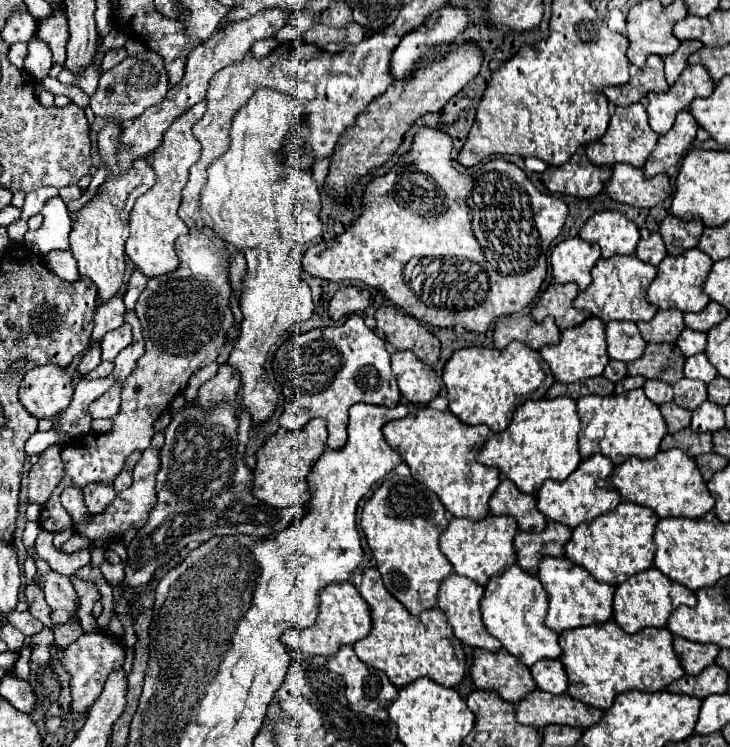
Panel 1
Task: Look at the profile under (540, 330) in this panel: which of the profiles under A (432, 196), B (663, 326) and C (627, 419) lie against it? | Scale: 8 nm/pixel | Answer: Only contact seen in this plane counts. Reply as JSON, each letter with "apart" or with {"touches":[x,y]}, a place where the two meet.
{"A":{"touches":[507,315]},"B":"apart","C":"apart"}

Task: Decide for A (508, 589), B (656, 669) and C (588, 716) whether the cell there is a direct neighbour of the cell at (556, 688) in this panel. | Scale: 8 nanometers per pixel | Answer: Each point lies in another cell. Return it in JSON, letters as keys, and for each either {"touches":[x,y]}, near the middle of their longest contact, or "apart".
{"A":{"touches":[542,660]},"B":{"touches":[565,672]},"C":{"touches":[550,692]}}

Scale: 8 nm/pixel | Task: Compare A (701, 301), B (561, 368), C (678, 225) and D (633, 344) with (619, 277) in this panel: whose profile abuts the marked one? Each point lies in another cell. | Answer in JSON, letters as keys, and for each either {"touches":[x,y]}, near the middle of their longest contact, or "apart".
{"A":{"touches":[647,289]},"B":{"touches":[599,318]},"C":"apart","D":{"touches":[621,320]}}

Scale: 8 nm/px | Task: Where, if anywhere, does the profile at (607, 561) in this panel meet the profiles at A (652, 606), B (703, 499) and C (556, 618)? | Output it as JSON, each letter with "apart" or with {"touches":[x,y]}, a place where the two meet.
{"A":{"touches":[634,574]},"B":{"touches":[644,505]},"C":{"touches":[588,572]}}

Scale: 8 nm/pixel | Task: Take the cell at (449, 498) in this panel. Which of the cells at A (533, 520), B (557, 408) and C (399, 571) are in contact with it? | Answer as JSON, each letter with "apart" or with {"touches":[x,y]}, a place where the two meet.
{"A":{"touches":[492,494]},"B":{"touches":[486,464]},"C":{"touches":[433,492]}}

